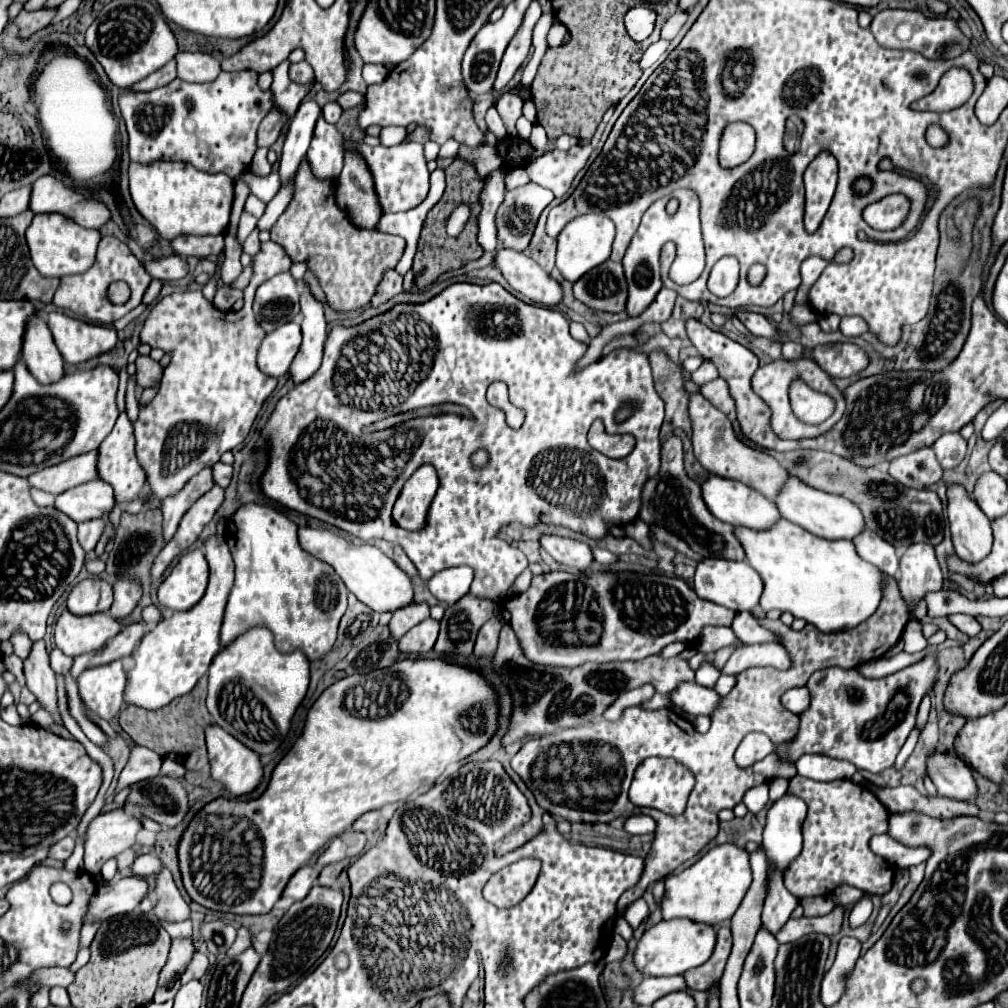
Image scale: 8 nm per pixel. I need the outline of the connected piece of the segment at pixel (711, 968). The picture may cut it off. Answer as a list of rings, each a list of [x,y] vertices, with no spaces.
[[[723,926],[717,932],[717,944],[713,956],[703,966],[683,974],[687,982],[687,990],[699,990],[699,992],[711,990],[711,986],[715,986],[715,982],[721,980],[729,954],[731,954],[731,928]]]

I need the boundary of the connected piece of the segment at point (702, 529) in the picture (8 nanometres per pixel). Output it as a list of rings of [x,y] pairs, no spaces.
[[[671,436],[661,446],[661,468],[643,486],[639,520],[643,520],[649,526],[657,524],[657,526],[667,528],[669,532],[673,532],[681,540],[685,540],[691,546],[691,550],[701,554],[703,558],[731,558],[731,560],[745,558],[745,552],[743,552],[739,540],[733,536],[733,526],[717,520],[707,510],[707,506],[701,498],[701,486],[685,474],[679,436]]]

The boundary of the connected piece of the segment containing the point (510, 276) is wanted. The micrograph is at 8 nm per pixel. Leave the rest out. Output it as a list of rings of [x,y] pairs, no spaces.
[[[503,248],[497,252],[495,266],[503,272],[509,286],[521,292],[531,302],[545,304],[551,308],[561,304],[563,300],[561,284],[529,256]]]

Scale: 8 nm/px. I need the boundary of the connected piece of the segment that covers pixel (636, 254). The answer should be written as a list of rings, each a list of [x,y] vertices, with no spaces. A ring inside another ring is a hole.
[[[673,190],[671,194],[659,198],[651,204],[651,208],[645,212],[641,226],[637,234],[631,240],[631,246],[627,248],[627,254],[623,258],[623,268],[629,284],[629,296],[627,296],[627,308],[625,312],[629,316],[639,316],[647,306],[653,302],[657,292],[661,290],[661,274],[659,274],[659,254],[663,244],[673,240],[676,244],[676,260],[672,263],[669,271],[670,278],[678,285],[693,282],[705,268],[705,250],[701,240],[701,224],[699,224],[699,198],[693,190]],[[677,198],[679,210],[675,216],[669,216],[665,212],[665,204]]]

